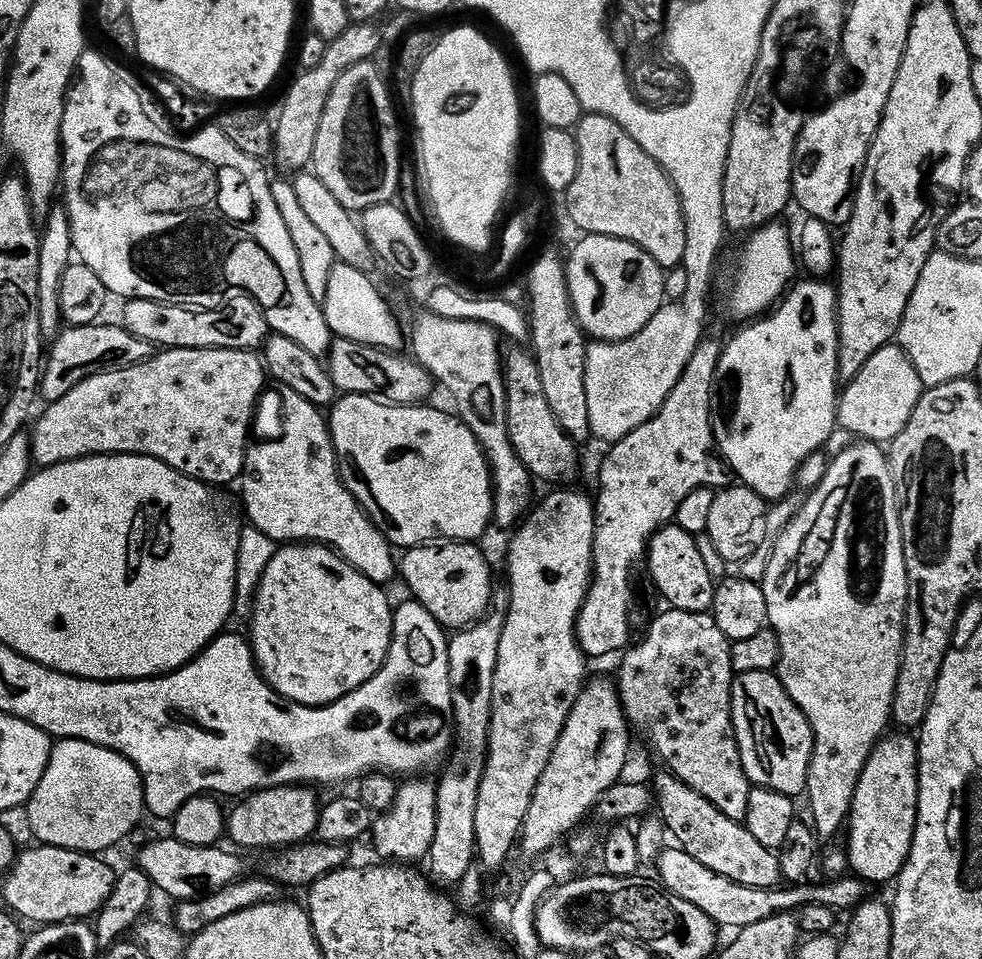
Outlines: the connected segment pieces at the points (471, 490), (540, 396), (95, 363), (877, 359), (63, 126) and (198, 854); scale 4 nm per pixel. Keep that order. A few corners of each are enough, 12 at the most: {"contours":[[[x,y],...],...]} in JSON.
{"contours":[[[431,403],[326,412],[346,490],[389,544],[476,542],[492,476]],[[524,346],[503,357],[506,430],[532,478],[564,482],[577,445]],[[119,323],[51,337],[38,392],[57,400],[95,372],[134,366],[154,345]],[[899,343],[841,389],[837,427],[875,443],[905,426],[923,389]],[[81,52],[60,123],[72,250],[113,297],[236,288],[323,357],[270,176],[223,127],[130,140]],[[176,837],[142,847],[136,864],[178,902],[245,875],[243,855]]]}

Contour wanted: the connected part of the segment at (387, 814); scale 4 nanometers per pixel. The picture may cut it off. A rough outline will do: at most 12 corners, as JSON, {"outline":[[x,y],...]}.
{"outline":[[408,778],[373,819],[381,861],[423,861],[434,838],[436,786]]}

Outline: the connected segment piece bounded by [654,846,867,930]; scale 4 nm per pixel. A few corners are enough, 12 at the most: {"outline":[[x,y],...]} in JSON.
{"outline":[[675,846],[659,883],[717,926],[750,926],[802,904],[846,912],[867,895],[852,874],[742,886]]}

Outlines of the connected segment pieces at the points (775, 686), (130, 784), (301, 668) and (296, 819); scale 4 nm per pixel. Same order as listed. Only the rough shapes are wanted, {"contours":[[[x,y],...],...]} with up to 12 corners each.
{"contours":[[[775,671],[733,675],[749,785],[804,792],[810,722]],[[60,738],[27,807],[39,843],[96,854],[145,811],[136,768]],[[281,543],[247,639],[286,700],[382,666],[392,609],[327,544]],[[311,787],[247,793],[226,812],[237,849],[275,850],[316,831]]]}

